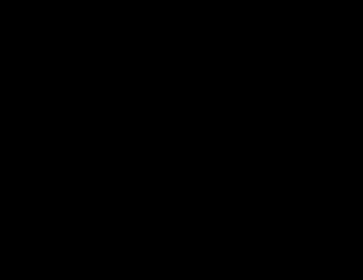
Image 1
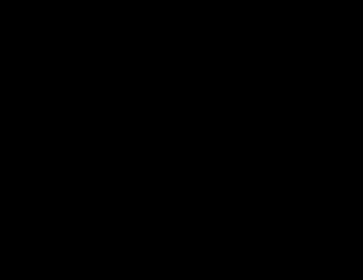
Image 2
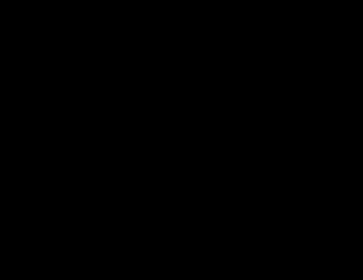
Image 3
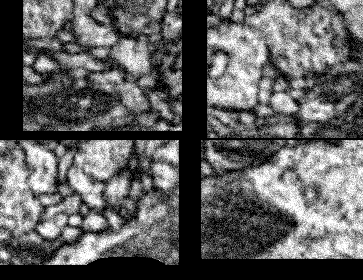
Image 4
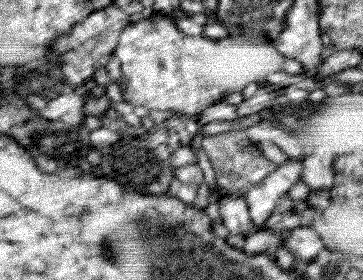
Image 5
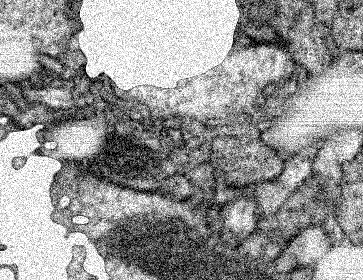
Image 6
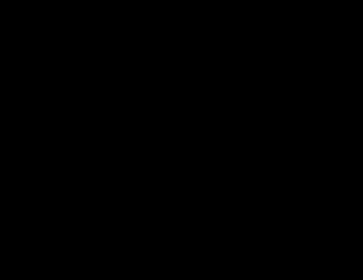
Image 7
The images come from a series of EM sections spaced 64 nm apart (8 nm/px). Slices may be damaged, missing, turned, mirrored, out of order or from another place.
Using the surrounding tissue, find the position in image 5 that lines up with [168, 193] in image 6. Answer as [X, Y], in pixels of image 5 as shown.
[168, 197]

